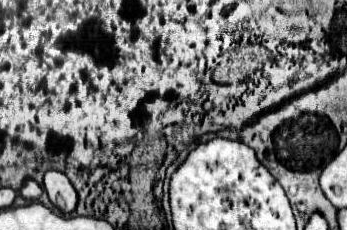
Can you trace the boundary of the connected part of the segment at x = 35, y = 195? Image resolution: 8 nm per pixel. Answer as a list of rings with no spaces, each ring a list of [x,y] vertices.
[[[29,179],[29,181],[25,181],[25,185],[21,187],[21,191],[19,191],[25,199],[29,199],[29,201],[37,201],[39,197],[41,197],[41,193],[43,193],[43,189],[41,189],[41,185],[39,183],[35,183],[33,179]]]

